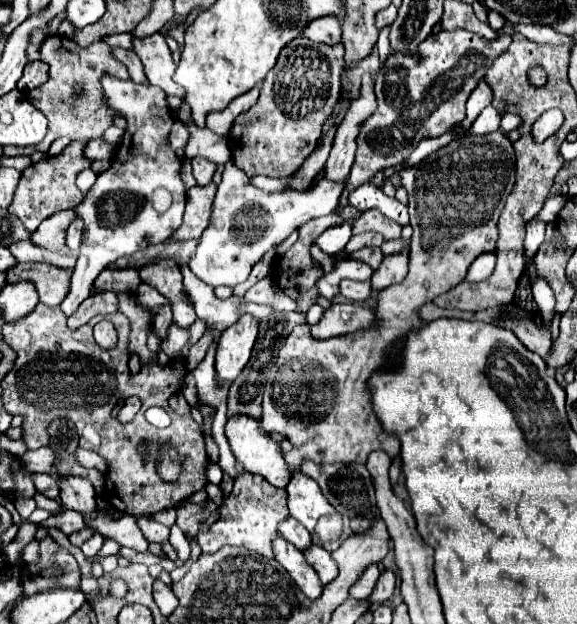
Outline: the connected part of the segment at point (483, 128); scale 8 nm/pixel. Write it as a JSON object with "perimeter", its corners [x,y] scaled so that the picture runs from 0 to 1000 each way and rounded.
{"perimeter":[[[842,170],[832,186],[825,189],[825,196],[818,199],[818,205],[811,208],[811,215],[846,215],[867,205],[867,179],[856,170]]]}

